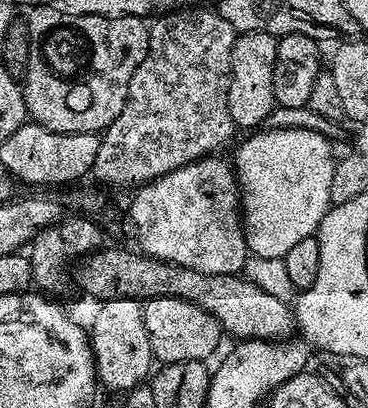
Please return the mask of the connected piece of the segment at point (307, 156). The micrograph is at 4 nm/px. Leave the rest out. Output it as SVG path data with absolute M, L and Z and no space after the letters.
M305 128L262 129L249 134L234 158L235 176L238 178L240 211L247 250L255 257L283 258L301 239L313 236L331 208L331 185L335 154L332 155L329 138Z

